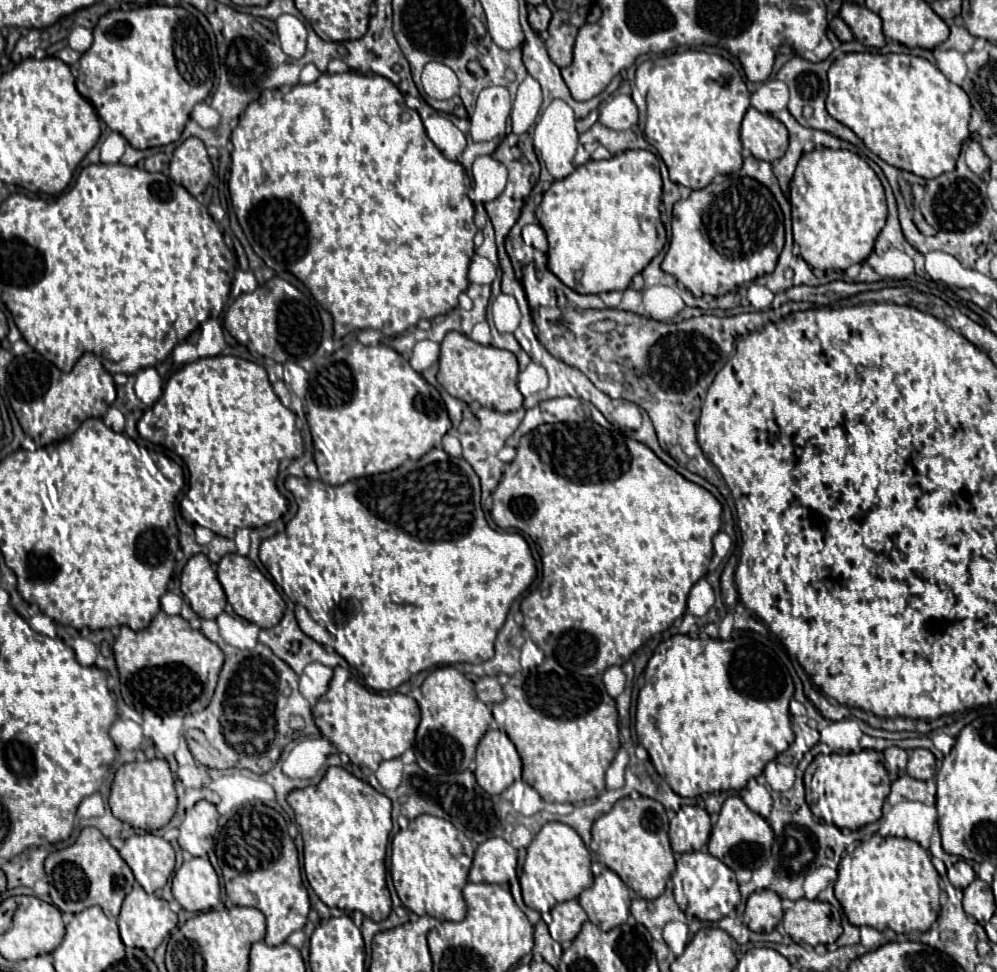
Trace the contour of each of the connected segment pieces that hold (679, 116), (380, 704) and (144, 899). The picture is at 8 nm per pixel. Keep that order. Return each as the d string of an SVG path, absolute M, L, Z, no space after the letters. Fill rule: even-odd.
M692 48L682 54L648 60L637 67L631 96L639 116L646 118L643 125L646 142L662 156L672 182L700 190L714 176L732 174L742 168L740 122L750 108L750 92L730 60ZM720 70L724 72L724 80L720 80ZM706 116L708 134L702 134L698 122Z
M336 666L328 692L314 706L314 722L338 752L350 756L352 764L378 770L382 760L398 758L414 744L414 734L420 722L420 708L414 698L400 692L372 692L350 678L346 668Z
M134 884L132 892L124 898L122 910L118 916L118 926L120 926L120 938L128 948L142 948L142 950L156 950L162 940L174 930L178 924L178 916L170 910L168 902L162 898L156 898L154 894L144 892L140 884Z

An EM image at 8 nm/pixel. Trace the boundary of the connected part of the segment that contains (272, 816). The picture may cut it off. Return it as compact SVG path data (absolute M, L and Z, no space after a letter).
M258 800L242 806L220 830L216 856L232 904L254 906L266 916L268 930L264 942L268 946L280 946L292 932L304 928L310 912L308 890L302 884L296 846L286 832L284 818L274 808Z

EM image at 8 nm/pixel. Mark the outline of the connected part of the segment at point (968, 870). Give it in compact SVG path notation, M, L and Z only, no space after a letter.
M964 860L956 862L951 868L947 869L947 877L950 883L960 890L966 888L970 882L976 878L973 868Z

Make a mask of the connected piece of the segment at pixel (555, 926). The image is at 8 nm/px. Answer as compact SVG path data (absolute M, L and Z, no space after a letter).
M568 900L568 902L556 904L550 910L550 914L552 914L552 922L548 924L548 928L556 942L574 940L586 920L586 912L578 904L578 900Z

